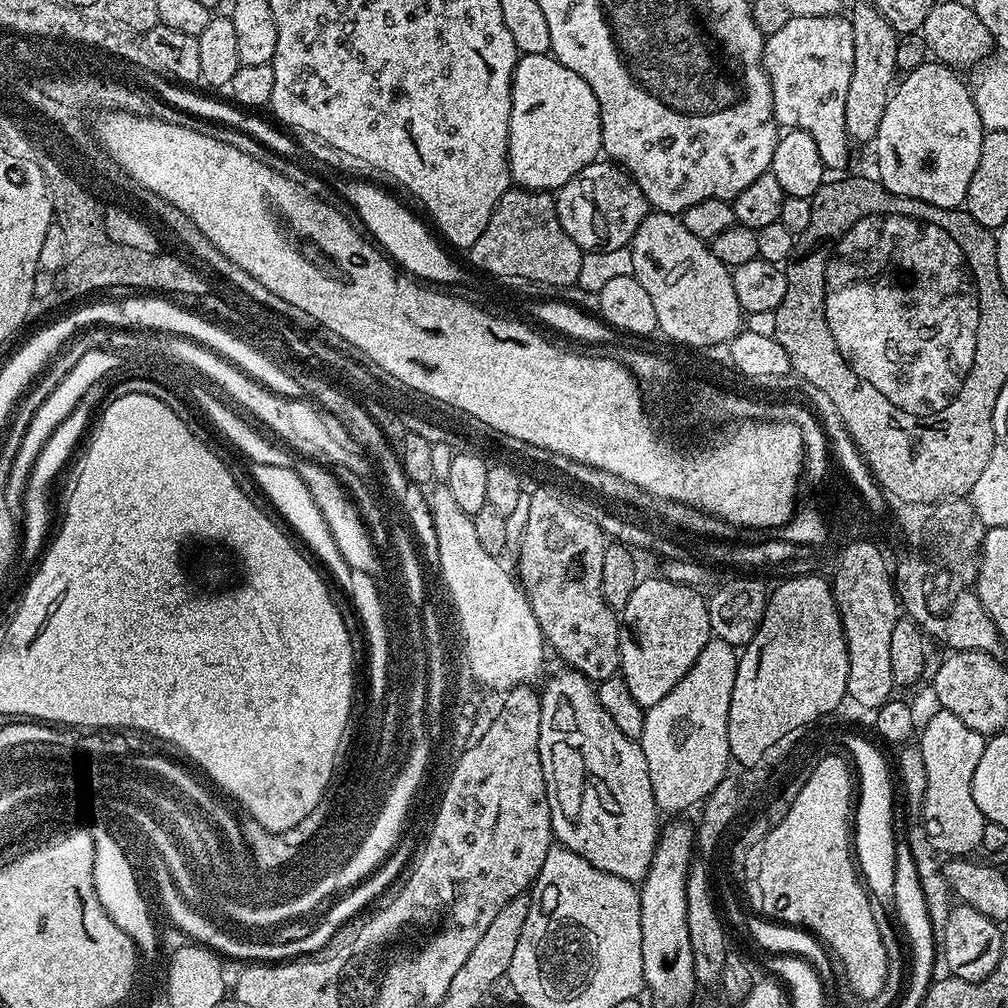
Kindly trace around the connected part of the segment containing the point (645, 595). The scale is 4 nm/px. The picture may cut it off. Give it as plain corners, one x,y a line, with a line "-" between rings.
663,578
641,579
630,602
626,602
620,629
620,671
634,702
647,710
662,702
694,666
702,646
713,639
705,593
695,592
691,583
679,584

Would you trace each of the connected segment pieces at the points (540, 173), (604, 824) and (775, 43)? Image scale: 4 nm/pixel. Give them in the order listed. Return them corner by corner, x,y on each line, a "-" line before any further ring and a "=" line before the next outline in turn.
542,54
521,55
516,61
515,70
512,71
512,105
510,106
510,134
508,135
508,168
512,172
512,184
529,188
531,192
555,193
562,186
566,186
566,182
570,182
570,178
577,176
586,166
597,163
602,152
601,142
602,118
600,117
598,98
594,98
594,90
590,90
590,86
586,86
586,82
582,78
578,78
578,74
574,74
574,70
562,66
562,62
558,62
551,54
546,56
=
563,671
557,676
549,675
548,685
540,692
542,726
538,734
538,754
542,758
542,774
546,798
550,802
550,822
555,843
571,850
573,856
586,858
590,866
606,870
606,874
633,882
642,881
650,870
662,827
654,774
646,764
646,755
639,743
626,738
626,734
614,726
614,718
602,710
593,681
587,680
581,672
=
837,14
822,18
790,16
782,30
777,30
764,42
764,69
772,87
772,105
776,123
781,129
806,130
822,154
825,169
844,168
853,145
846,130
846,94
850,90
850,74
854,74
854,34
847,15

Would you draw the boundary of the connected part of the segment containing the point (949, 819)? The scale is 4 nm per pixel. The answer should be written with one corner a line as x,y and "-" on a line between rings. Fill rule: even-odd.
936,710
919,729
918,746
922,750
922,762
926,762
924,832
933,850
941,852
944,858
964,858
980,848
986,821
982,810
978,810
978,802
974,802
972,787
985,739
978,730
970,730
962,718
954,718
954,714
943,710

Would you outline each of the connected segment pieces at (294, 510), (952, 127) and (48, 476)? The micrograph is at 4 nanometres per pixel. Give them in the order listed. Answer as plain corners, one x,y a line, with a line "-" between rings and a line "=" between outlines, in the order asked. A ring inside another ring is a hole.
253,463
251,470
263,498
265,496
265,498
276,507
277,513
275,512
275,515
291,529
295,539
299,541
325,569
328,567
329,570
332,571
333,578
336,579
342,587
348,588
347,590
357,589
360,584
359,578
350,570
346,558
342,558
342,554
338,550
338,542
334,542
334,534
330,534
330,526
326,526
326,518
322,518
322,510
318,510
318,502
314,502
314,494
310,494
306,482
301,478
300,474
296,472
295,467
289,466
288,464
270,465
=
926,62
903,73
902,79
893,87
874,141
875,175
886,190
939,208
960,208
963,205
970,190
970,178
974,178
974,170
978,170
978,158
982,158
986,129
972,100
969,85
965,81
964,85
956,76
959,75
946,64
=
98,383
90,386
90,390
86,390
82,402
78,402
78,406
74,406
72,413
67,416
66,422
62,422
62,426
58,426
58,430
54,430
54,434
50,434
46,446
42,446
42,454
38,454
38,462
34,462
34,470
30,474
30,482
26,486
26,494
24,495
24,515
22,517
23,555
25,552
28,556
37,555
36,557
39,557
46,541
49,539
48,523
52,520
52,483
56,479
58,479
57,481
61,479
62,473
69,467
74,453
81,447
94,417
105,399
104,387
103,383

